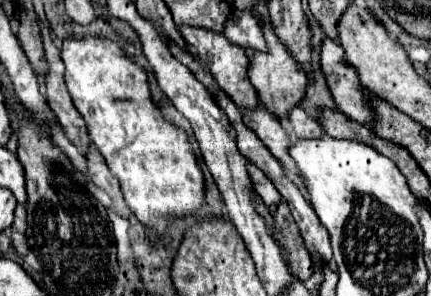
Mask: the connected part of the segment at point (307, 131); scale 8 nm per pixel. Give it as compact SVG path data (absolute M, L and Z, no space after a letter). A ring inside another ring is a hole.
M294 108L290 112L290 122L294 126L294 132L298 138L322 138L324 132L322 132L322 126L318 124L316 118L308 116L302 108Z

